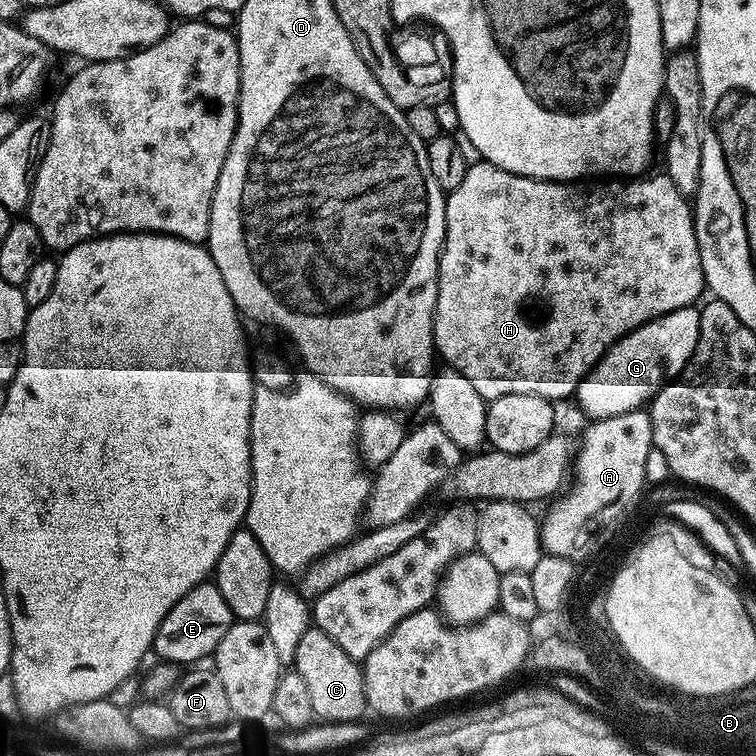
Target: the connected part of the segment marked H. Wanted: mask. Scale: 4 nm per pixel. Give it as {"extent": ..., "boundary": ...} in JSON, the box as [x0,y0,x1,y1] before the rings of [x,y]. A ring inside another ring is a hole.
{"extent":[432,162,706,402],"boundary":[[[481,162],[469,164],[466,178],[462,178],[458,190],[447,193],[432,343],[439,359],[441,356],[447,367],[458,370],[462,378],[469,380],[485,402],[506,398],[506,394],[534,394],[553,402],[564,400],[567,396],[569,399],[598,361],[608,353],[610,346],[617,344],[627,332],[633,332],[638,326],[662,314],[693,307],[697,303],[696,299],[705,295],[706,285],[693,207],[689,199],[680,193],[678,186],[670,182],[667,174],[652,175],[643,178],[600,178],[595,182],[557,182],[510,174],[498,166]]]}

